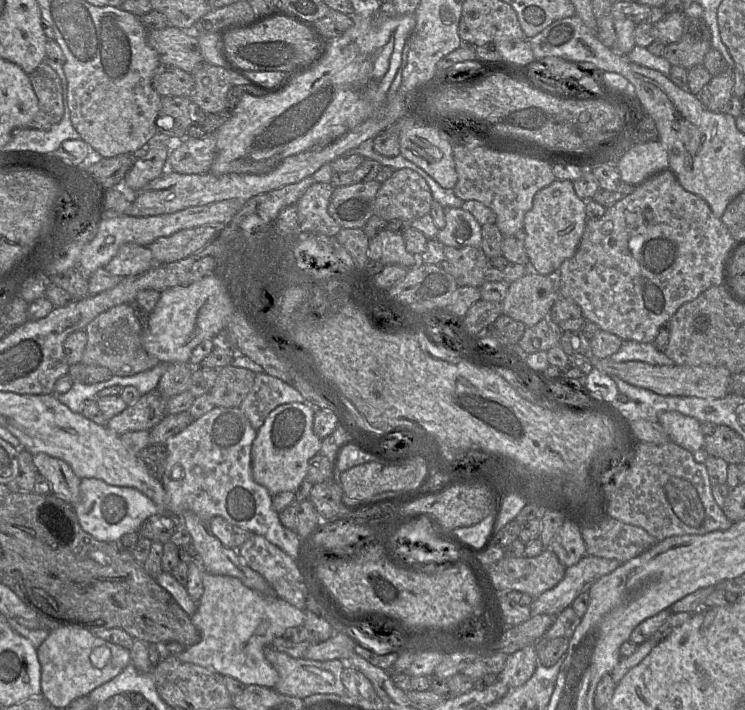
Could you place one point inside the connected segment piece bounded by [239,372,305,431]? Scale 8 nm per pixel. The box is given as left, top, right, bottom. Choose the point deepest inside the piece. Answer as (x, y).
(268, 392)

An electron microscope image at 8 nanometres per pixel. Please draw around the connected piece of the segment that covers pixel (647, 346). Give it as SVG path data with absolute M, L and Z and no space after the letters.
M623 340L620 349L609 357L613 362L640 361L651 365L674 366L675 363L653 343Z

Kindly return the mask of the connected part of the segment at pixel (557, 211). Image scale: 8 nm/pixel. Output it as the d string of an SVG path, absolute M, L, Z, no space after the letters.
M555 179L535 194L531 209L525 213L523 224L524 248L529 258L528 271L550 275L575 254L587 221L585 205L586 201L577 196L573 181L570 180Z

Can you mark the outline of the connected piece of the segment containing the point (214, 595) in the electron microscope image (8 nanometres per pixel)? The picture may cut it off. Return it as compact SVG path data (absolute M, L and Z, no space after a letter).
M203 569L204 592L191 617L198 629L201 640L178 654L172 654L182 662L196 664L213 670L222 676L233 677L244 685L259 685L274 688L278 682L278 673L264 655L264 648L271 645L276 637L281 637L288 628L304 624L305 613L281 598L266 598L246 587L238 578L227 575L211 574Z

